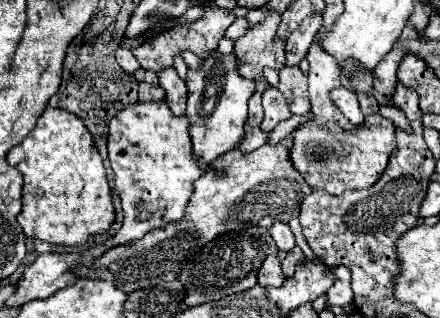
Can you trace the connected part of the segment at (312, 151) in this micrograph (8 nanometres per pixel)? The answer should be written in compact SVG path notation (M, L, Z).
M312 41L306 57L310 61L308 91L314 117L292 133L292 163L312 189L324 189L332 195L340 195L348 189L366 189L384 173L388 159L396 149L396 129L392 121L380 115L368 115L360 127L352 125L328 97L328 91L342 87L342 69L336 65L336 59L320 49L320 41Z

